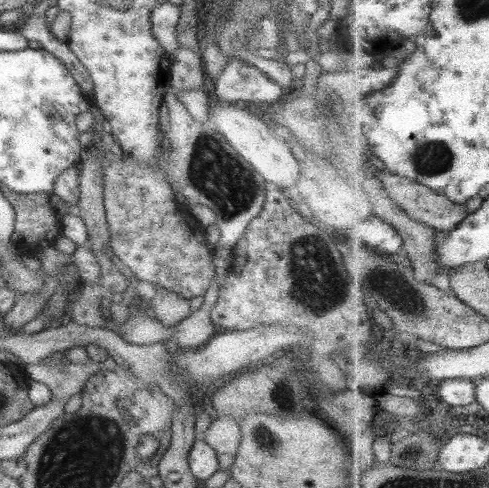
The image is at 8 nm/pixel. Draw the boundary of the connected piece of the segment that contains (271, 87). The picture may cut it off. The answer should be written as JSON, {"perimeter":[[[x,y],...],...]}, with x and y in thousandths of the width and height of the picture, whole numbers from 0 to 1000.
{"perimeter":[[[476,121],[472,129],[454,141],[446,156],[438,162],[436,184],[429,197],[442,205],[456,205],[460,209],[479,211],[489,205],[530,209],[534,217],[544,217],[562,207],[571,207],[575,197],[575,176],[564,168],[550,164],[528,139],[497,125]]]}

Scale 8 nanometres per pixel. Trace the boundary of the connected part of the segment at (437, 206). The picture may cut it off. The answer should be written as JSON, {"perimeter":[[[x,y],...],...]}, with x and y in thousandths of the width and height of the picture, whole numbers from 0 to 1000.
{"perimeter":[[[783,342],[783,352],[775,352],[775,383],[789,389],[793,402],[818,424],[832,434],[838,447],[853,455],[861,455],[890,469],[896,475],[933,471],[955,445],[961,443],[949,420],[930,418],[914,406],[914,402],[898,398],[875,381],[857,377],[853,371],[816,361],[812,357],[796,357],[796,348]]]}

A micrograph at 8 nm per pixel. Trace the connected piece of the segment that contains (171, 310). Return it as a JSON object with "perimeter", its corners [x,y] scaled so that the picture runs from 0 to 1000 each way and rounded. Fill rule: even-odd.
{"perimeter":[[[319,590],[319,602],[305,617],[311,619],[317,656],[339,670],[374,656],[389,641],[387,613],[348,594]]]}

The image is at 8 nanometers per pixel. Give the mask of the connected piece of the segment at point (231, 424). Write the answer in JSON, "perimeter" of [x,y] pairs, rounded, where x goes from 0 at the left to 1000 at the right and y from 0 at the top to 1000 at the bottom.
{"perimeter":[[[452,852],[429,865],[411,898],[440,924],[446,963],[470,963],[491,908],[491,893],[485,859]]]}

